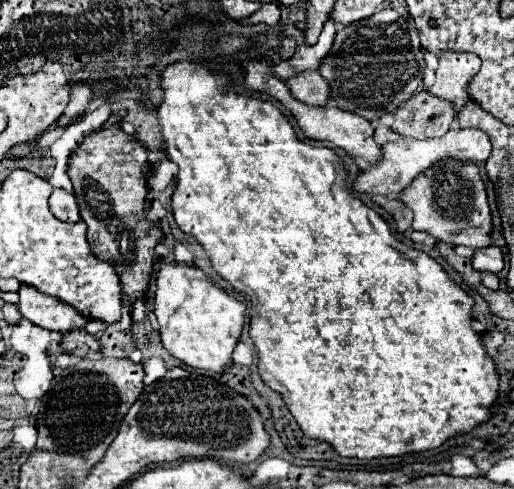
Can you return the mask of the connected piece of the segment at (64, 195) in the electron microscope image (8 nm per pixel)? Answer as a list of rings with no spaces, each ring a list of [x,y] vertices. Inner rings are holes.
[[[54,189],[50,195],[50,211],[54,217],[66,223],[80,221],[80,209],[76,203],[74,193],[68,193],[64,189]]]

